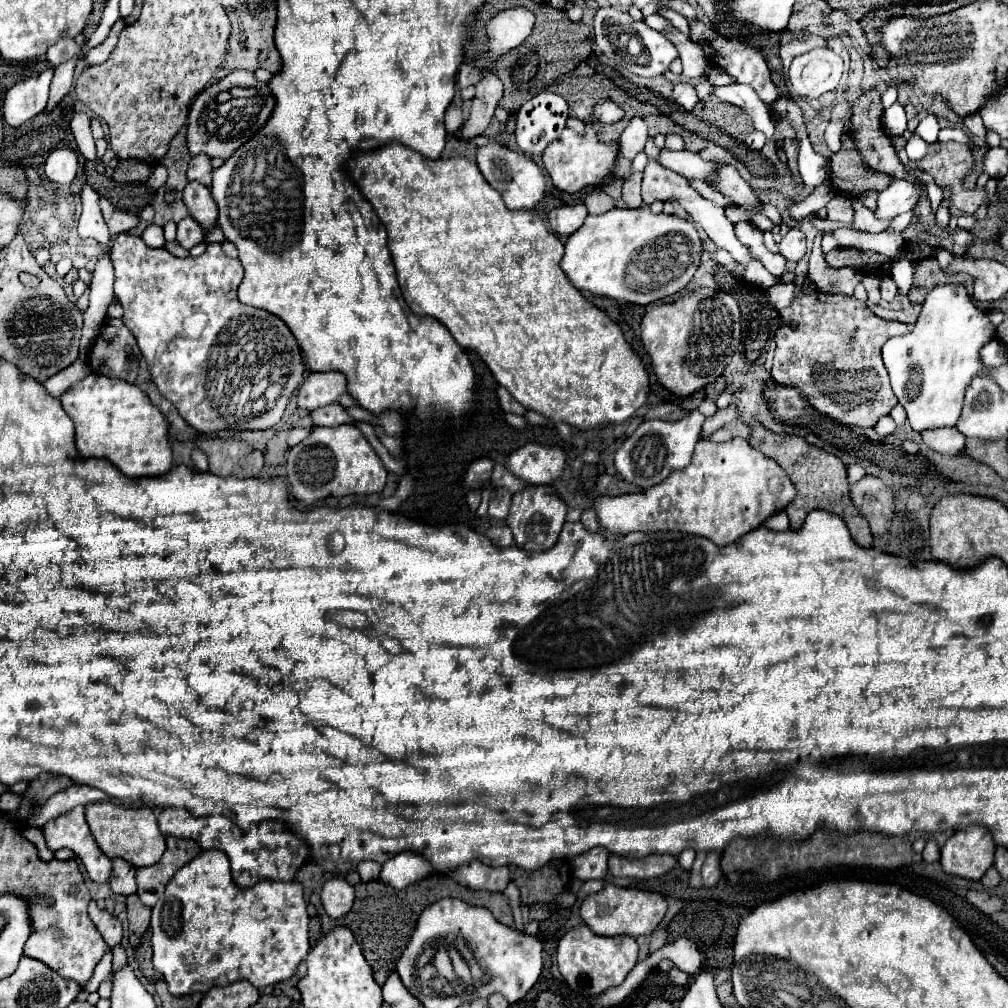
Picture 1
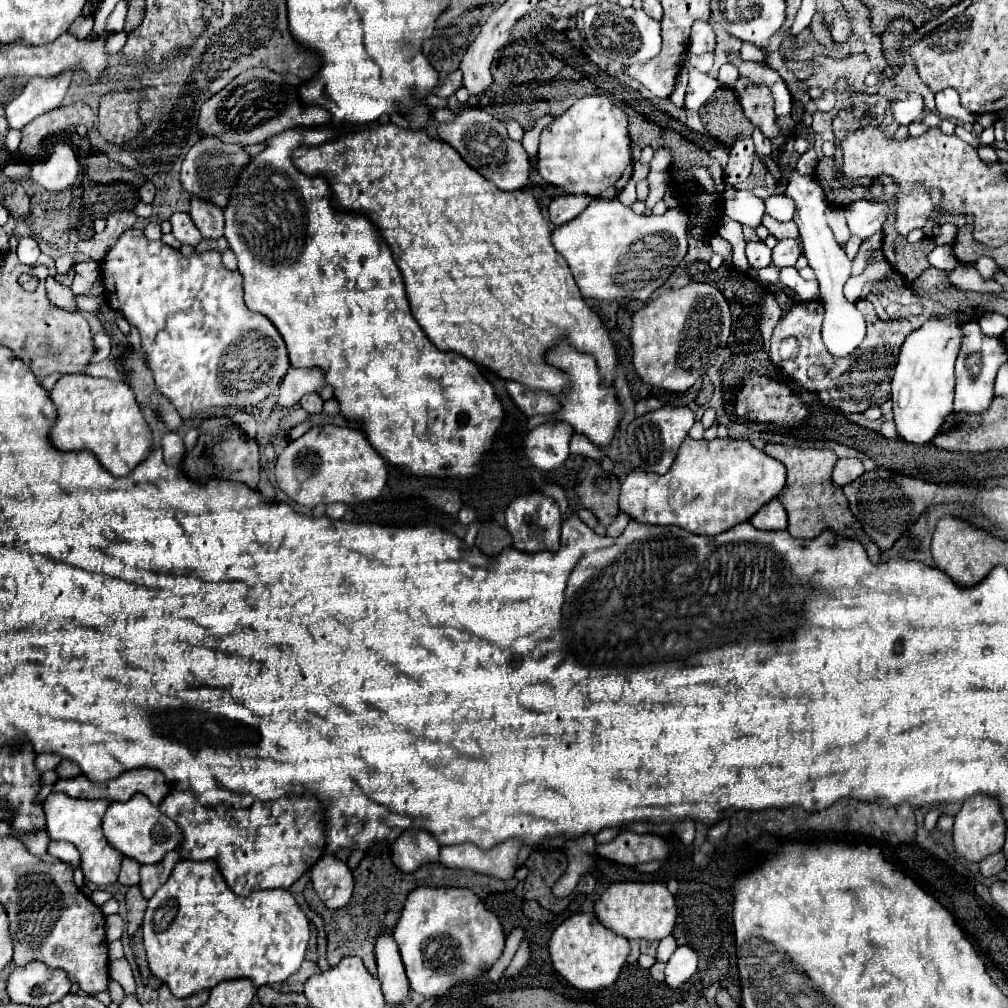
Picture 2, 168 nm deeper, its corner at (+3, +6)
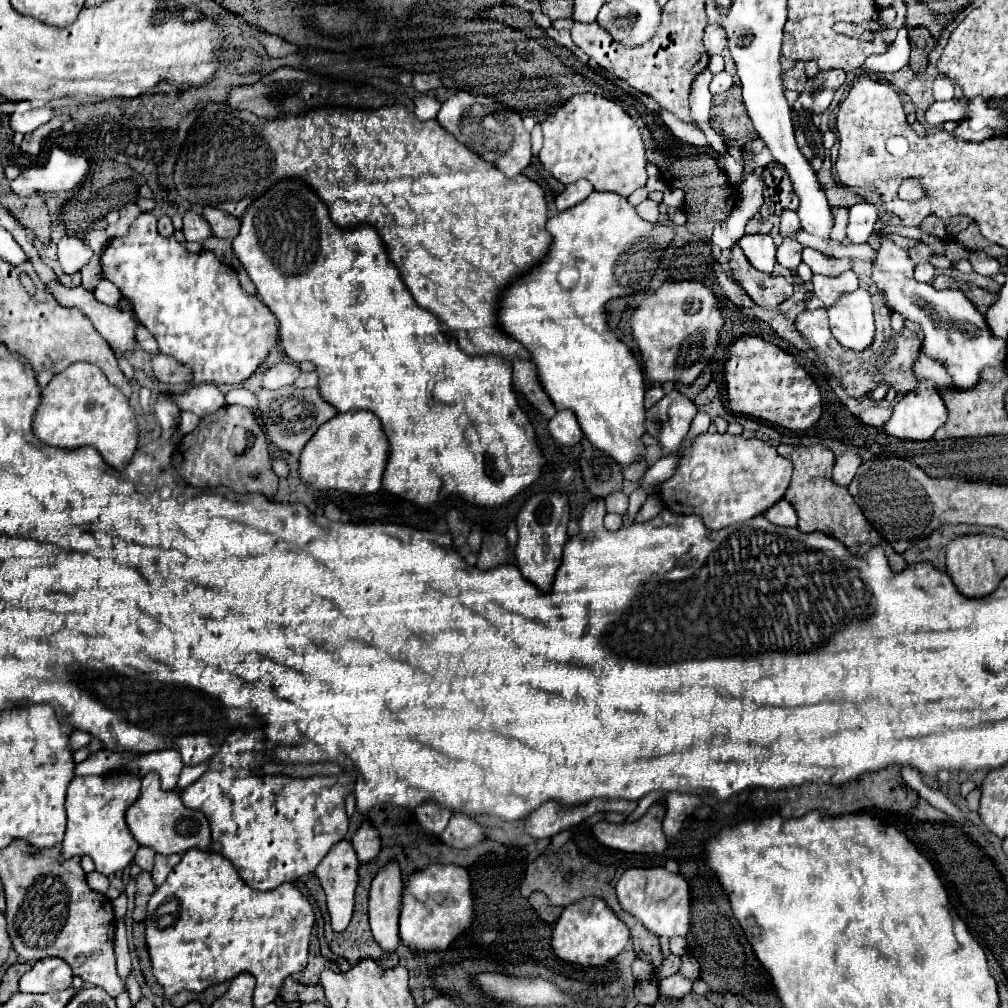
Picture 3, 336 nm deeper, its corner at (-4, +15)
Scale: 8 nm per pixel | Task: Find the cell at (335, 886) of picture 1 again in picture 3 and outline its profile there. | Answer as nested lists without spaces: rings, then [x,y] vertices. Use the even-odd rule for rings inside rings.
[[[348,841],[332,845],[328,855],[316,867],[316,877],[326,893],[332,929],[342,931],[350,923],[358,883],[358,859],[354,847]]]

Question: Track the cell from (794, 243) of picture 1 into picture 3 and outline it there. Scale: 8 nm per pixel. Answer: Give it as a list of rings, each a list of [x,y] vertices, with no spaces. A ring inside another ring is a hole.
[[[786,237],[782,241],[782,245],[778,247],[778,263],[790,271],[794,271],[800,265],[800,253],[802,253],[802,245],[796,239]]]

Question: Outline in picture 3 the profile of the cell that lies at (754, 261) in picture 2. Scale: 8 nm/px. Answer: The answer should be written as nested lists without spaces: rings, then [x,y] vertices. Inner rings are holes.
[[[770,234],[744,235],[738,242],[748,261],[762,273],[772,273],[776,263],[776,245]]]

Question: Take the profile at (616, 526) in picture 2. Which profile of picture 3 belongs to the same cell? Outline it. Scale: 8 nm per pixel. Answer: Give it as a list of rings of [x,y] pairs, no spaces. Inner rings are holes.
[[[622,491],[608,495],[604,501],[606,501],[606,509],[608,509],[610,513],[620,513],[620,515],[624,515],[624,513],[626,513],[628,497],[626,497]]]

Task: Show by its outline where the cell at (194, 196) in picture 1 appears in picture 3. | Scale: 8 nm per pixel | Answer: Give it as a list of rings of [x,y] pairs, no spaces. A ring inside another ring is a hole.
[[[204,207],[204,219],[210,223],[212,227],[212,233],[216,237],[228,237],[228,239],[234,239],[236,233],[240,231],[240,219],[230,215],[230,213],[224,213],[216,207]]]

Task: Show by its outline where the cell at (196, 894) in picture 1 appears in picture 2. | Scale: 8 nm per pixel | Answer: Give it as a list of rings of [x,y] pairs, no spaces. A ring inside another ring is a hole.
[[[179,860],[169,880],[149,900],[141,928],[151,974],[165,982],[177,998],[211,990],[221,980],[249,978],[255,988],[285,982],[293,972],[299,970],[309,942],[309,920],[291,892],[261,890],[245,898],[237,896],[229,890],[229,886],[225,886],[225,880],[221,878],[221,872],[213,860]]]

